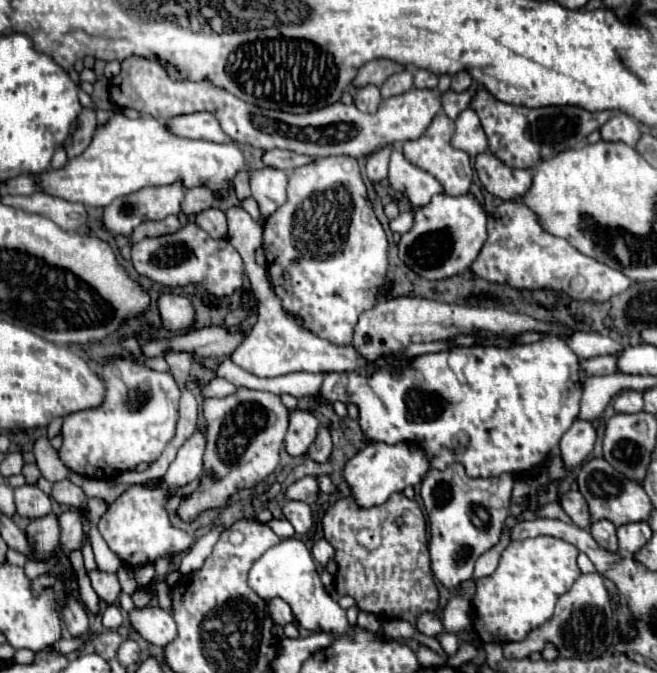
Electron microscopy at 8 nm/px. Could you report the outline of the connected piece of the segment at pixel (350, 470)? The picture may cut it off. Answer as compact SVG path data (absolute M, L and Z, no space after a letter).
M372 441L366 449L356 453L344 469L344 477L348 485L352 487L352 495L358 505L372 507L372 505L382 505L392 493L402 491L408 485L418 485L424 481L424 477L430 471L430 459L426 451L416 445L416 443L396 443L396 445L386 445L386 443L376 443Z

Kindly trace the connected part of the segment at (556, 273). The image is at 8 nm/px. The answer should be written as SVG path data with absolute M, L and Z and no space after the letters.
M504 201L496 213L488 217L488 239L474 259L472 271L486 281L508 283L516 289L560 289L572 299L592 301L608 301L632 285L620 271L582 255L566 239L546 233L524 203L510 201Z

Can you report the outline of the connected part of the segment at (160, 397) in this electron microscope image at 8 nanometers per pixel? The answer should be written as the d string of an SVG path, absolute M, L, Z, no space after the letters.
M112 359L104 365L104 405L72 413L62 425L60 461L68 471L92 479L112 479L140 463L154 463L172 441L178 421L180 389L170 373L140 367L128 359Z

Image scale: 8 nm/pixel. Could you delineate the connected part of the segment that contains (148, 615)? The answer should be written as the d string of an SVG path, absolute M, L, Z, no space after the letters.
M126 593L120 595L120 605L124 607L124 611L128 611L128 619L130 619L132 627L152 645L166 647L168 643L172 643L176 639L176 635L178 635L176 623L172 619L172 615L168 615L160 607L138 609L138 607L134 607L130 595L126 595Z

